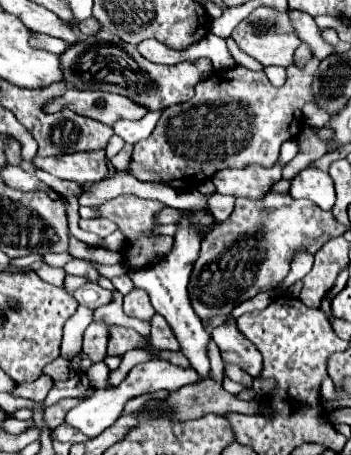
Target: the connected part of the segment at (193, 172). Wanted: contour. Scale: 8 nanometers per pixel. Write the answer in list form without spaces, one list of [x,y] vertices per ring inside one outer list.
[[[240,65],[228,71],[216,71],[210,79],[196,85],[196,95],[190,101],[172,105],[162,113],[152,135],[146,137],[142,143],[136,143],[128,171],[140,181],[160,181],[174,189],[186,191],[190,189],[190,185],[210,179],[220,169],[232,169],[232,167],[244,169],[248,165],[272,167],[278,161],[280,145],[286,139],[298,135],[298,123],[302,121],[302,107],[306,105],[306,101],[312,101],[310,83],[312,75],[298,71],[292,65],[288,67],[288,79],[282,87],[274,87],[264,75],[264,71],[248,71],[246,67]]]

